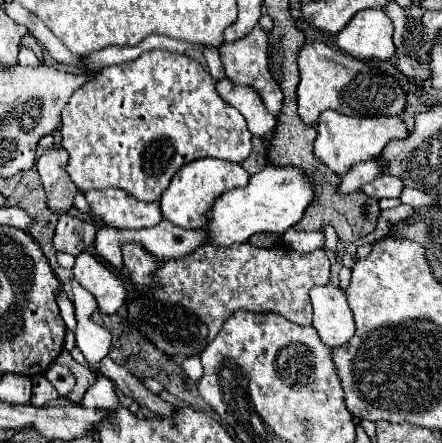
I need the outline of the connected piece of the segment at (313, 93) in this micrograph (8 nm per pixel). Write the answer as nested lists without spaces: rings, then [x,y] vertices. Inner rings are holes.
[[[309,40],[299,56],[299,86],[297,86],[297,104],[299,104],[299,118],[313,126],[323,110],[331,108],[347,116],[401,116],[405,108],[405,92],[399,82],[381,72],[377,66],[371,66],[363,60],[355,60],[353,56],[345,56],[325,42]]]

